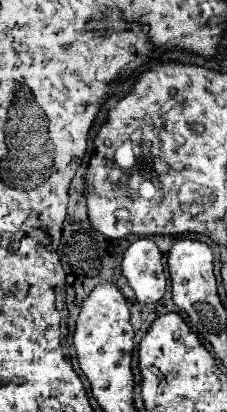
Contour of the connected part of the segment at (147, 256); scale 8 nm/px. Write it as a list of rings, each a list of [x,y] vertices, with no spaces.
[[[151,238],[135,240],[123,256],[121,272],[141,304],[153,304],[165,294],[167,280],[161,260],[163,254]]]

